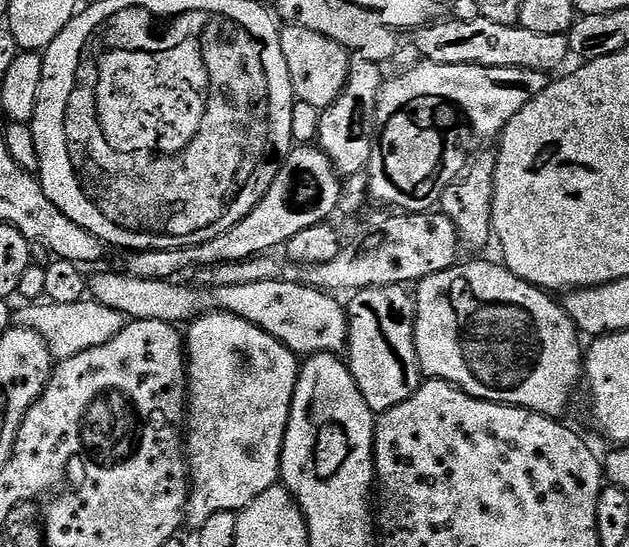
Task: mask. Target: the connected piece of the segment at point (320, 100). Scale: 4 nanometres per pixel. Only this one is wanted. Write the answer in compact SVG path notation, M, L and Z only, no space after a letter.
M285 26L280 32L280 40L297 100L321 109L330 106L346 85L349 52L341 43L330 41L330 37L322 37L322 33L310 33L310 29L301 27Z

